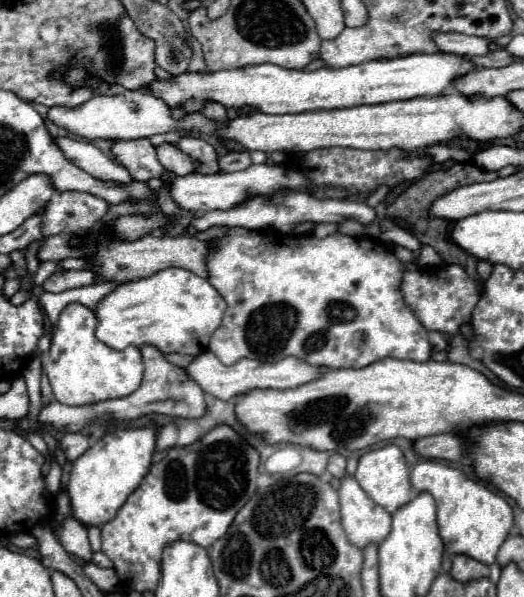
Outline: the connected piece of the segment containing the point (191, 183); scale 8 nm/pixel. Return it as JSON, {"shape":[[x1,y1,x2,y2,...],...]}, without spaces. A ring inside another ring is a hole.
{"shape":[[250,165,244,171,236,171,236,173,216,173,216,175,202,175,202,173,190,173,184,177,174,177,172,179,172,199,184,209,184,211,192,211,198,215,204,215,208,211,214,209,232,209,242,205,244,201,252,199,252,197,272,197,278,191,308,191,310,181,306,179,306,175,298,169,292,167,284,167,284,165]]}

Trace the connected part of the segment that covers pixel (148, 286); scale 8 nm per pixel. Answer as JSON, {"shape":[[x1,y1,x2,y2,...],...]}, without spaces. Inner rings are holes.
{"shape":[[172,267,138,281,122,283,116,291,106,295,96,309,96,337,118,351,128,345,142,347,146,343,164,353,200,355,206,351,210,335,218,329,224,309,224,299,208,279]]}

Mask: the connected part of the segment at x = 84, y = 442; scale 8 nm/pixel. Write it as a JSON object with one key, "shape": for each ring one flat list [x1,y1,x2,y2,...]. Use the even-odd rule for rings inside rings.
{"shape":[[66,433,66,435,62,437,62,449,64,449,68,461,78,459,88,447,90,447,90,441,88,441,88,437,82,435,82,433]]}

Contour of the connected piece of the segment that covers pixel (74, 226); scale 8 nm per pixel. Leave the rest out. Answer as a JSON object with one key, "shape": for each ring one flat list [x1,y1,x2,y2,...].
{"shape":[[80,191,54,193,54,197,40,211,42,235,82,235,88,233,96,223,100,223,108,211,110,203]]}

